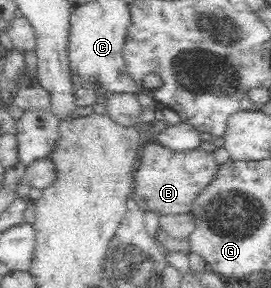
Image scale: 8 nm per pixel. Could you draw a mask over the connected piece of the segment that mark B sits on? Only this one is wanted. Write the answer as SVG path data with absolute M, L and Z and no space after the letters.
M150 141L140 151L130 197L137 201L144 213L152 211L161 216L188 214L198 194L215 178L219 167L213 152L201 148L176 152Z

